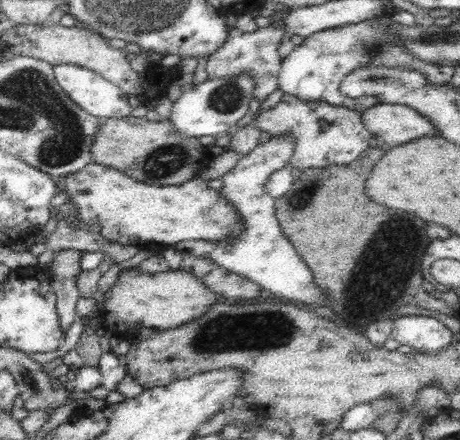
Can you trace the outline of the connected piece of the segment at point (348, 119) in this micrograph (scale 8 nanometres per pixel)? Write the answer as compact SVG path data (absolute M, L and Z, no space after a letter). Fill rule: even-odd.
M285 94L276 106L268 111L260 111L252 121L252 125L271 137L282 135L294 137L296 149L292 158L288 159L287 166L305 170L349 164L368 148L370 138L373 136L365 129L362 115L362 112L344 106L322 102L305 103Z

